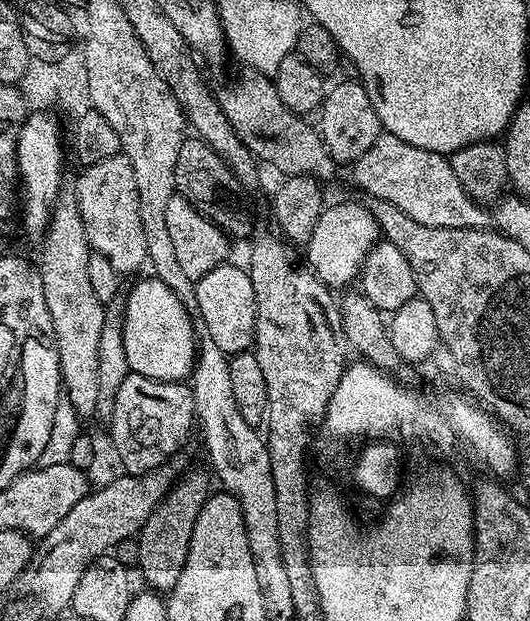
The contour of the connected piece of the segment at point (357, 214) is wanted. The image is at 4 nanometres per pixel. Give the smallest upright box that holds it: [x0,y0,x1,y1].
[305,201,381,291]

